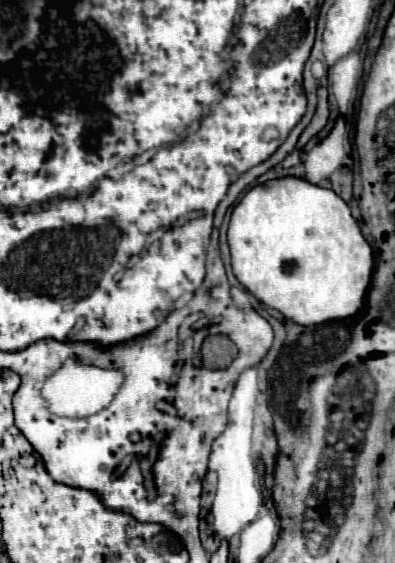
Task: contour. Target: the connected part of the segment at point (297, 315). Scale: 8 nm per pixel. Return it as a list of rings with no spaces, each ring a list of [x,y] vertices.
[[[279,178],[263,188],[251,188],[233,208],[229,220],[231,266],[237,280],[263,304],[279,310],[285,318],[313,326],[327,320],[353,316],[365,300],[373,272],[373,250],[353,220],[349,206],[333,192],[301,178]]]

